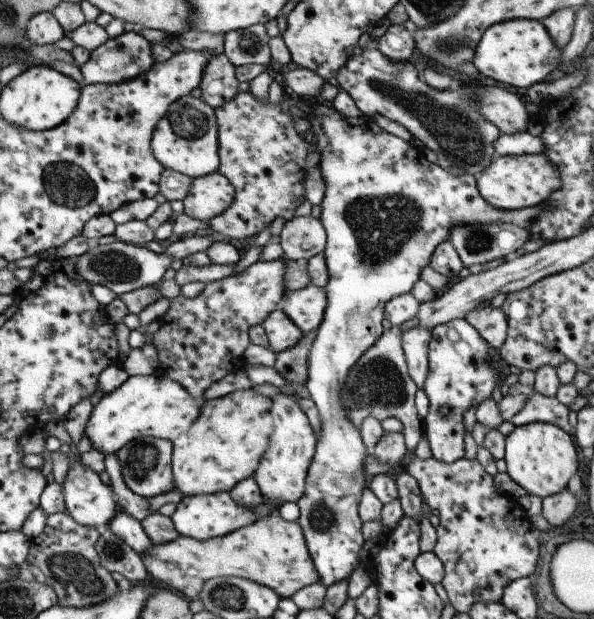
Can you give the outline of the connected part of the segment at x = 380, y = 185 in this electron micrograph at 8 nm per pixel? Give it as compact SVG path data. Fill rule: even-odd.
M309 99L305 101L311 105L310 114L306 115L306 122L310 123L307 136L311 149L319 150L317 168L324 184L318 219L326 232L322 253L328 272L328 281L324 286L328 304L308 352L305 387L318 412L320 437L306 472L303 494L296 502L299 510L296 521L303 528L308 553L319 574L319 583L327 588L333 582L349 578L360 564L358 552L365 541L358 504L362 491L367 488L364 460L368 452L359 431L345 416L340 403L340 390L353 363L381 336L385 304L390 298L410 292L419 279L421 269L429 264L432 252L440 242L448 240L448 234L456 226L507 223L528 229L532 221L546 210L546 206L536 204L510 211L496 209L481 198L475 178L471 175L458 177L427 161L421 150L380 129L372 118L362 115L346 117L333 106L327 107Z

